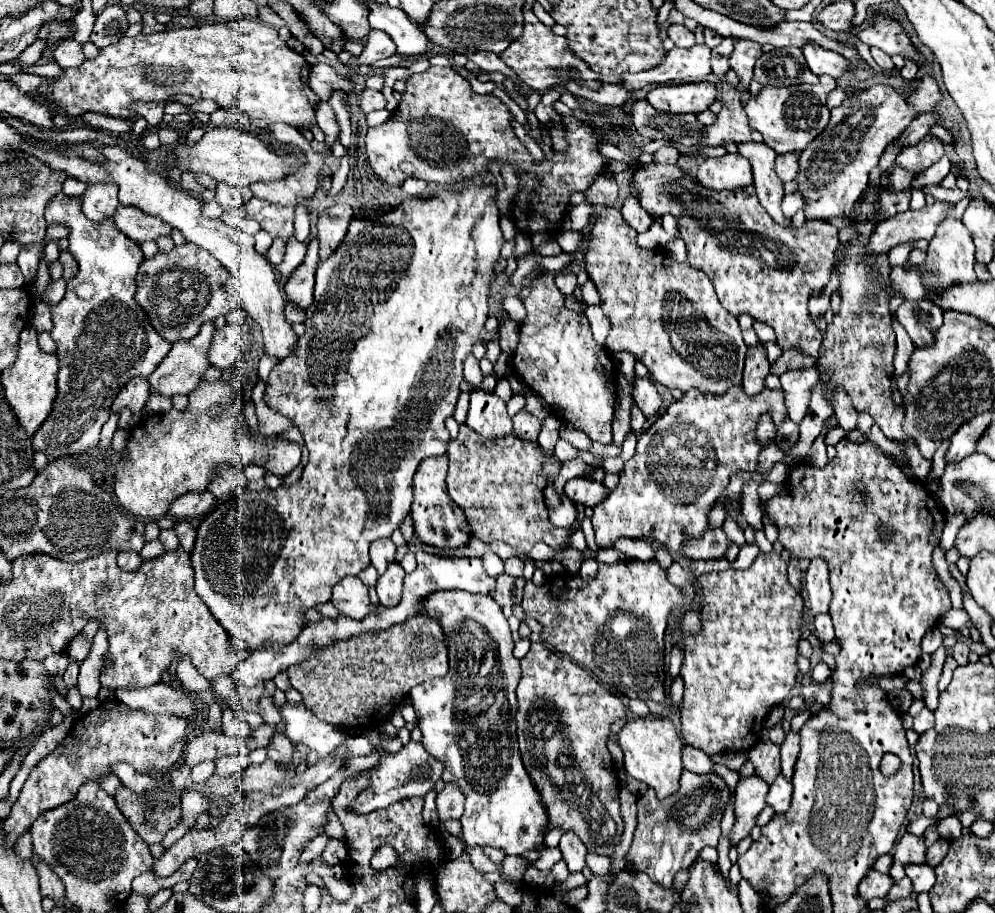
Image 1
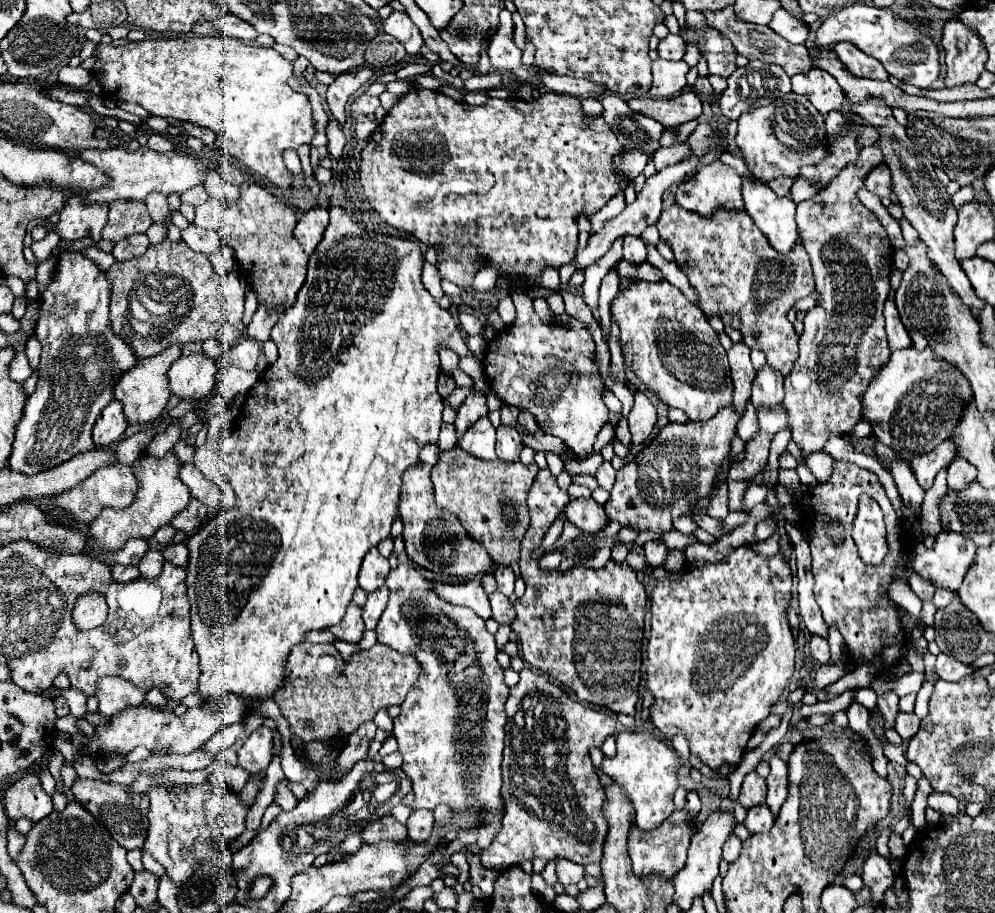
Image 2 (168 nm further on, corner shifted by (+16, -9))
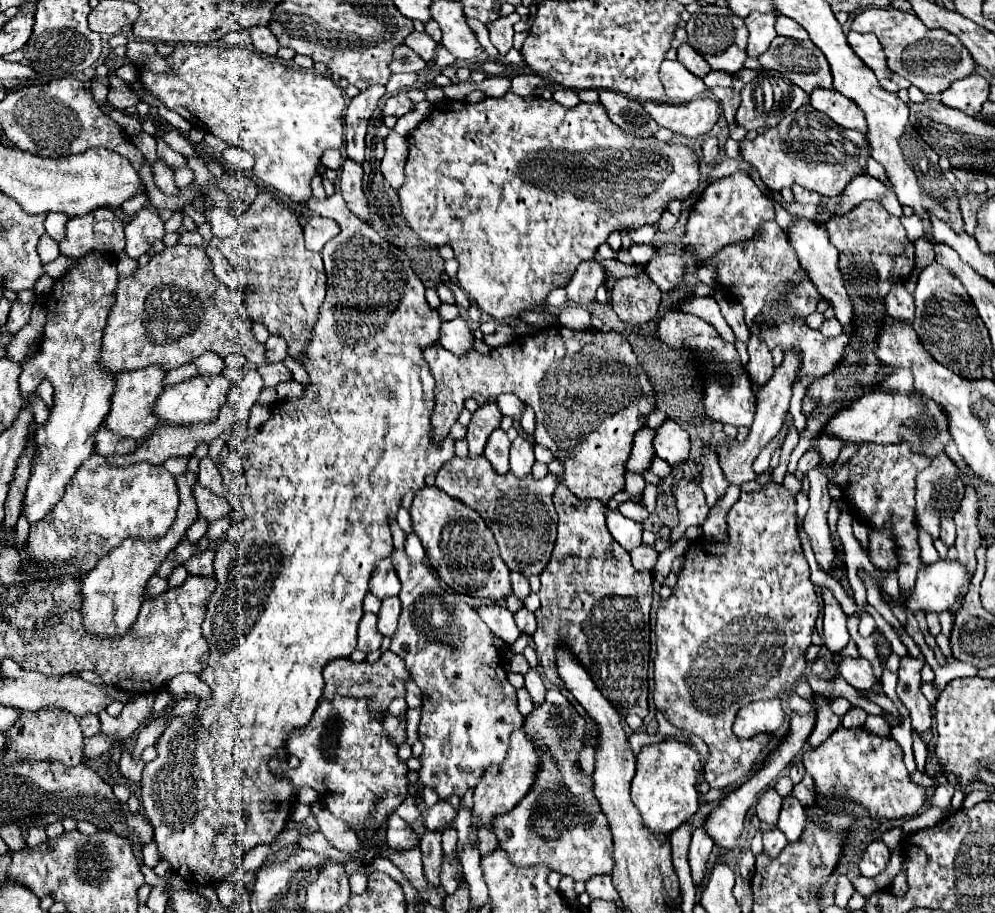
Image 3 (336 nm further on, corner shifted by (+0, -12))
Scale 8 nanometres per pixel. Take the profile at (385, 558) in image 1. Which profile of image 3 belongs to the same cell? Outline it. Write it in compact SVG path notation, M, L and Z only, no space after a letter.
M386 557L384 561L380 561L380 565L376 565L376 569L372 573L370 593L374 593L378 599L386 599L386 597L398 595L398 591L400 591L398 573L396 573L390 557Z

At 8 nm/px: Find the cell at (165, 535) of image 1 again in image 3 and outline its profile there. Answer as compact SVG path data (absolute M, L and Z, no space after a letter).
M198 517L198 521L186 531L186 539L188 539L190 543L194 543L194 541L198 541L200 537L206 535L206 529L208 529L208 523L204 523L202 517Z

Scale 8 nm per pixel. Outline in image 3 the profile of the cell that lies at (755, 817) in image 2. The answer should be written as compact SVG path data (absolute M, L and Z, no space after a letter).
M774 827L770 831L764 831L764 853L768 853L770 857L776 857L786 847L786 843L788 841L778 827Z

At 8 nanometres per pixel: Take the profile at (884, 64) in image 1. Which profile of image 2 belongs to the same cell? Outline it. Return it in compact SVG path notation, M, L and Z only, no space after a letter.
M836 42L834 52L854 76L872 78L872 80L888 80L888 72L884 70L884 66L876 58L858 50L852 42Z

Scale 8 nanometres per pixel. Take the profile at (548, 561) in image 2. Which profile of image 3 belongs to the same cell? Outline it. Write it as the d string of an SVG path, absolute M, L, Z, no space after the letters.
M606 509L606 527L626 551L632 551L642 543L642 523L636 523L618 511Z

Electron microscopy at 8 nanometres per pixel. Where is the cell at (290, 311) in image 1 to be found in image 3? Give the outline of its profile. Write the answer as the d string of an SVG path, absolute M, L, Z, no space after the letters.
M266 363L266 365L260 365L258 371L260 371L266 387L276 387L280 381L288 381L290 379L290 373L282 363L276 363L276 365L268 365Z

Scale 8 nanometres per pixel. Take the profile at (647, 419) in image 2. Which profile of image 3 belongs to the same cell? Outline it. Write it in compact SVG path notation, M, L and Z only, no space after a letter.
M666 417L662 425L656 429L652 443L654 443L654 453L660 459L668 461L670 465L676 465L688 457L690 449L688 433L670 417Z

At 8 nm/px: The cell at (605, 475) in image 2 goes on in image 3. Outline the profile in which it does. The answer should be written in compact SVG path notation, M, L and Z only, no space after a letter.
M626 473L626 485L624 485L624 493L628 493L630 497L634 497L634 501L638 505L644 507L644 501L642 501L642 491L644 491L644 477L640 473Z

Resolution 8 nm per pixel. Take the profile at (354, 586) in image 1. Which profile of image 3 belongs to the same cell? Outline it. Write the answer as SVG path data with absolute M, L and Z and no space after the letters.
M364 613L360 625L358 625L358 649L368 653L368 651L376 651L380 649L382 643L382 635L376 629L378 623L378 615L374 613Z

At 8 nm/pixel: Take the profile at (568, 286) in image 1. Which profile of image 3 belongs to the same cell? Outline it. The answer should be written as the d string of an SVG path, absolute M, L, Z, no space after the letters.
M568 303L560 315L558 315L560 323L568 329L588 329L590 327L590 313L580 307L580 305L574 305L574 303Z

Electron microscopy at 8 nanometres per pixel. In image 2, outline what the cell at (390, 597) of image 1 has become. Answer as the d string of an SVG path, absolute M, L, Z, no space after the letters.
M382 586L376 592L368 594L368 600L364 604L364 622L366 622L366 630L374 630L376 622L380 620L380 614L384 612L384 606L388 602L388 588Z

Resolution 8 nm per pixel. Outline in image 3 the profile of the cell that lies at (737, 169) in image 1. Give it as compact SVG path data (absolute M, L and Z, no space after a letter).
M736 171L730 177L716 179L704 189L700 199L696 201L688 219L686 235L684 241L675 239L679 235L678 229L668 232L657 230L651 244L658 247L658 253L680 253L680 243L682 247L690 247L690 253L698 251L702 259L708 259L712 253L722 249L726 243L736 243L740 239L752 237L752 233L758 229L760 221L774 219L774 207L768 197L762 195L762 191L756 187L756 183L750 179L746 171Z

